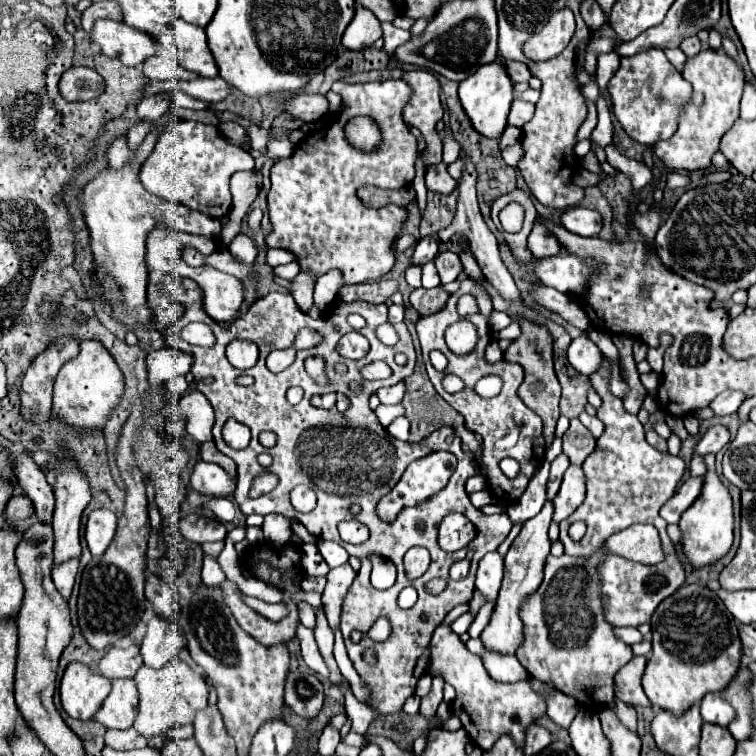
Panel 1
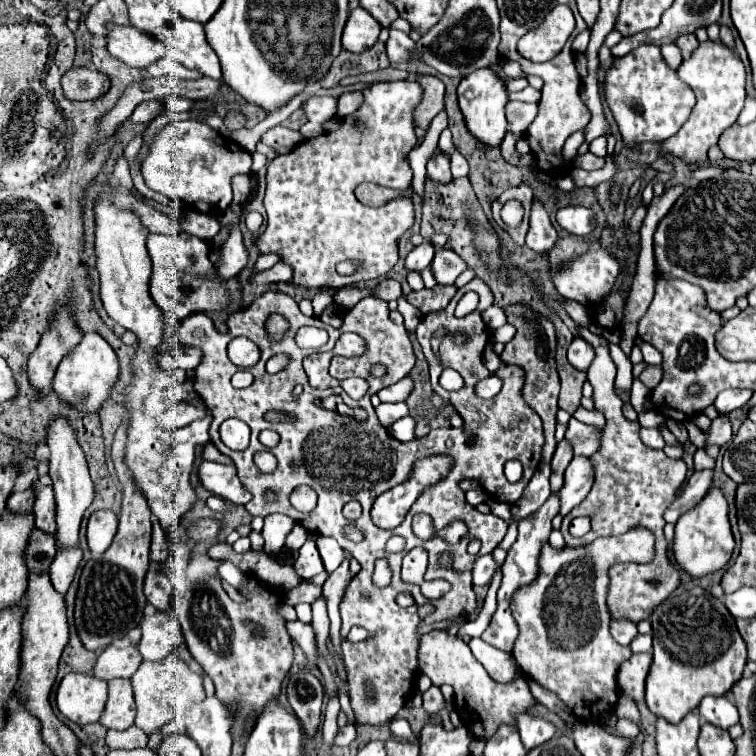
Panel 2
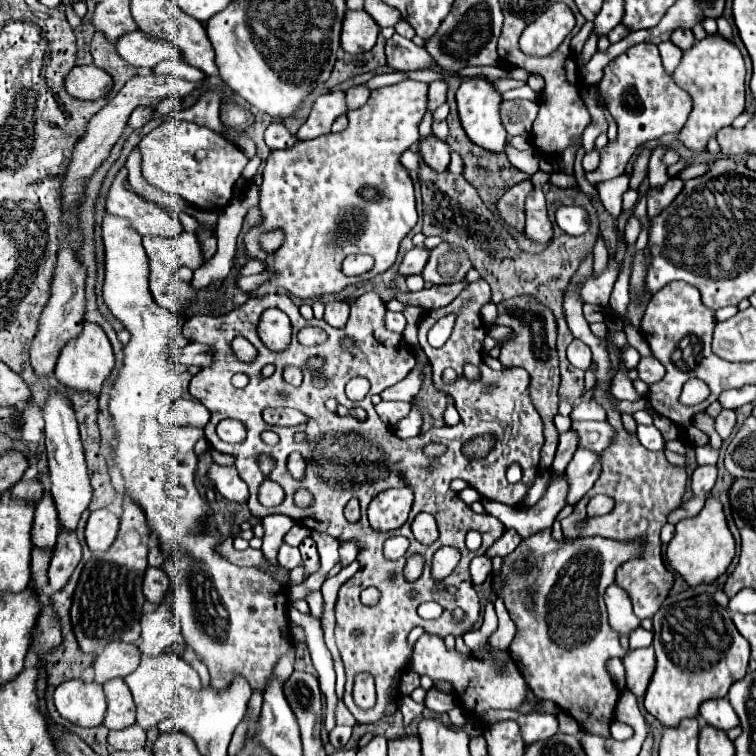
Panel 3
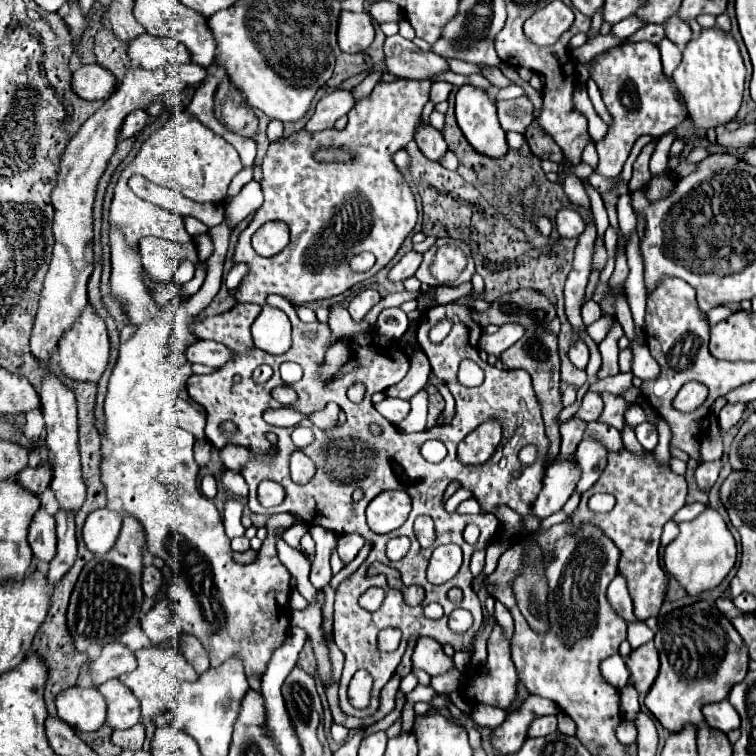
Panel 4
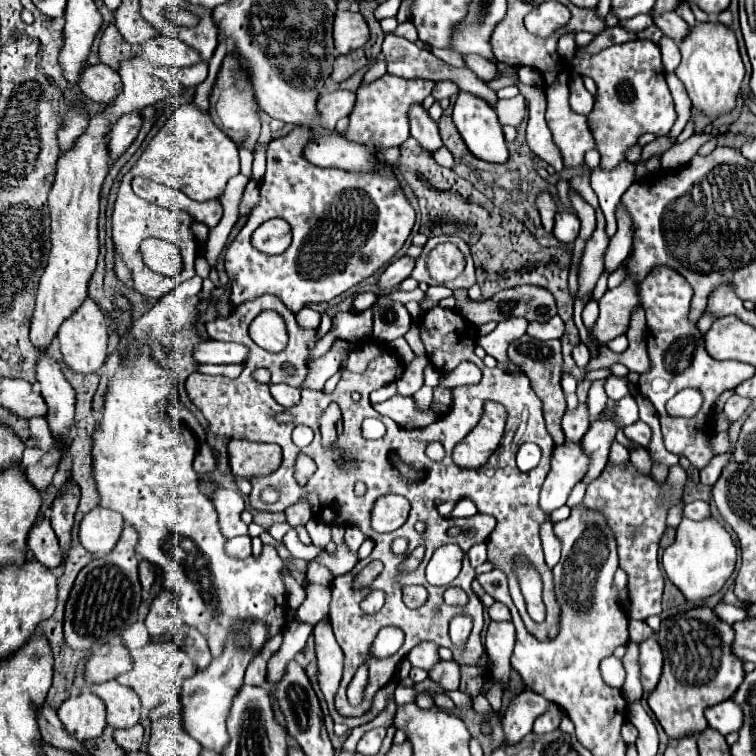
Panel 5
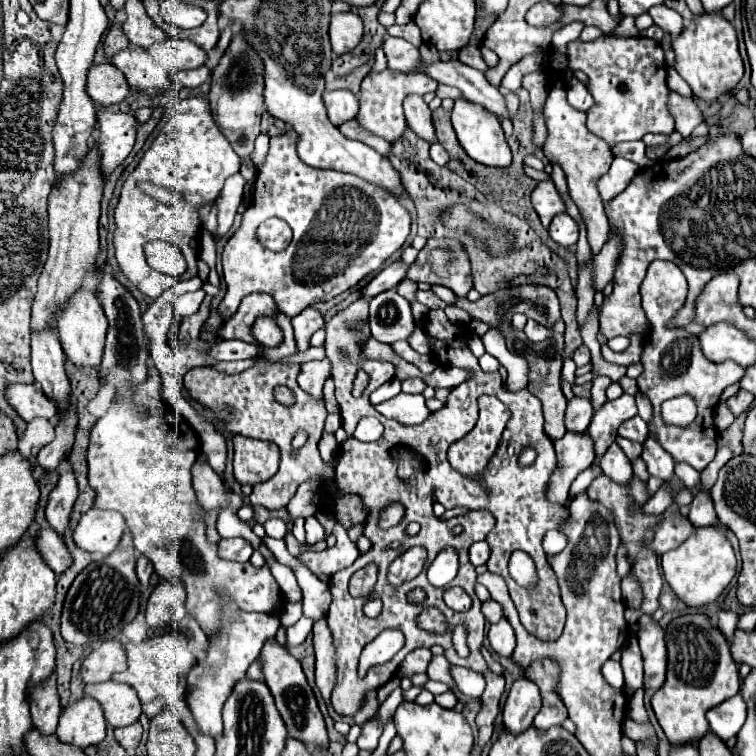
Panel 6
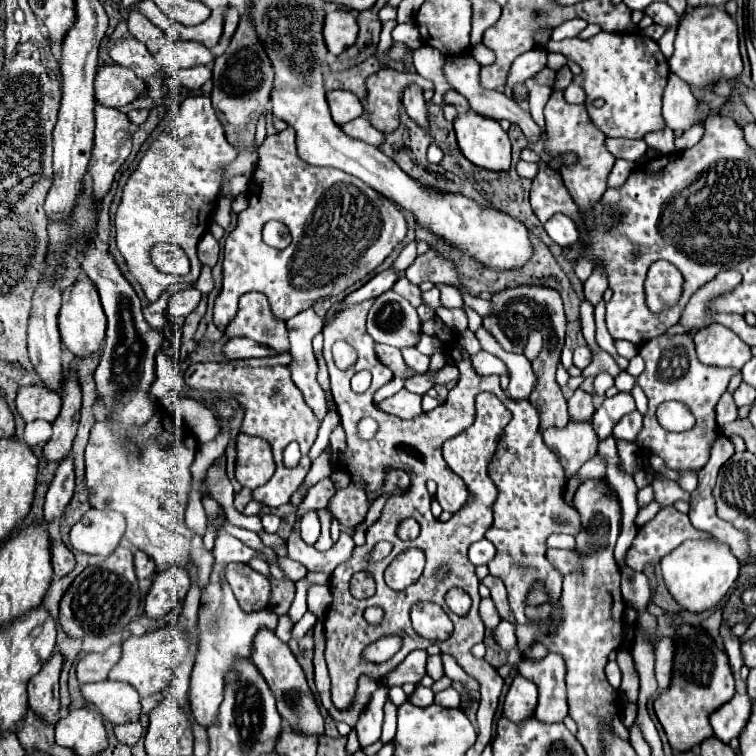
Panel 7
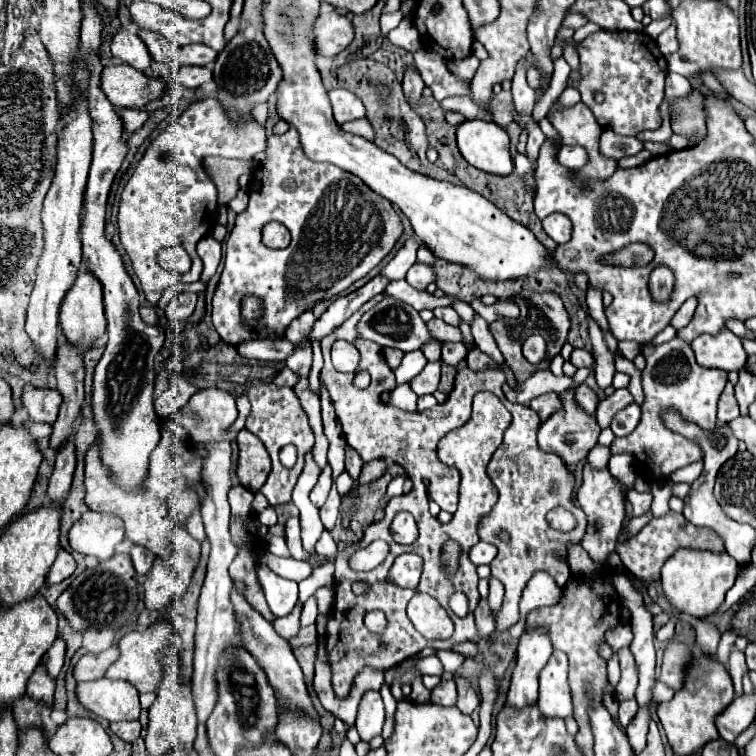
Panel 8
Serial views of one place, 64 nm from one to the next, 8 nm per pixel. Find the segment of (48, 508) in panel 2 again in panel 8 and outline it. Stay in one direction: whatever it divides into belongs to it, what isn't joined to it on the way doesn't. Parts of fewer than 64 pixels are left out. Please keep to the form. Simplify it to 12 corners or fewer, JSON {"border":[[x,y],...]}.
{"border":[[64,548],[48,572],[48,584],[58,584],[76,570],[72,554]]}

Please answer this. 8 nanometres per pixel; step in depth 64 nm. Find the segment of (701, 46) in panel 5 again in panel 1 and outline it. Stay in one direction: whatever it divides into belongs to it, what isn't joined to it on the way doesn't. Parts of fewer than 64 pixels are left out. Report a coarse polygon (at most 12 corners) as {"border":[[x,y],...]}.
{"border":[[722,52],[688,58],[692,98],[654,144],[668,172],[710,170],[738,120],[742,68]]}

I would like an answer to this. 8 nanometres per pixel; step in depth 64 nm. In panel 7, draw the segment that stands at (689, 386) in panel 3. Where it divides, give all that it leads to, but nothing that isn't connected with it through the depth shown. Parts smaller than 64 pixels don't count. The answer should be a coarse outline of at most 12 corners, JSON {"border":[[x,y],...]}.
{"border":[[664,402],[658,422],[666,430],[684,432],[694,427],[695,418],[686,404]]}

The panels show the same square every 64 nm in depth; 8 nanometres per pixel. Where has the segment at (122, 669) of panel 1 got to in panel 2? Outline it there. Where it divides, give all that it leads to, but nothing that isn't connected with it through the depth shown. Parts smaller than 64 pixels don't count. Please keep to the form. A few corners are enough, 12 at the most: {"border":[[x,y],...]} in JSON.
{"border":[[108,646],[94,666],[102,680],[132,678],[142,664],[138,648]]}

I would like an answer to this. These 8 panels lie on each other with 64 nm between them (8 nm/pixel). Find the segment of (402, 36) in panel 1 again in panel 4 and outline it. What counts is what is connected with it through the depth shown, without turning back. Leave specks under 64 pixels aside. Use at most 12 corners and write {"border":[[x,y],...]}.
{"border":[[400,34],[384,42],[386,68],[400,78],[430,78],[448,62]]}

